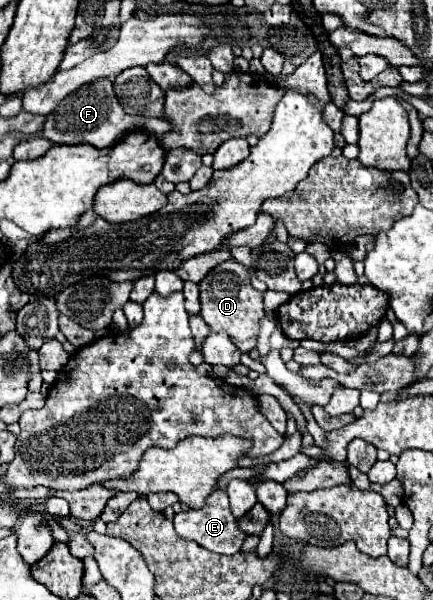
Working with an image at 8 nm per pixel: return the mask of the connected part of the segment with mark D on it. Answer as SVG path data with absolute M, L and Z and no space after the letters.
M233 258L219 264L201 284L201 318L213 332L225 332L229 340L241 350L251 352L257 344L259 318L263 316L263 294L249 282L249 270Z

